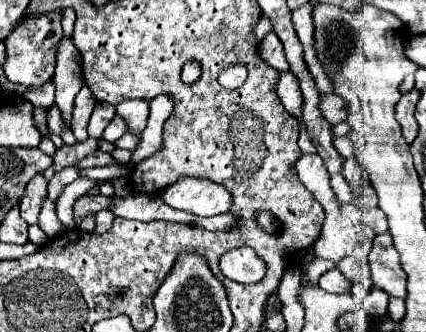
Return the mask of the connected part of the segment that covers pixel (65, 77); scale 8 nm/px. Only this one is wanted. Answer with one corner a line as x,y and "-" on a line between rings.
64,36
58,44
56,67
52,81
56,85
56,105
58,105
67,125
62,139
65,144
73,145
77,143
77,139
70,128
72,121
70,113
72,113
72,101
74,101
78,89
84,85
84,79
80,54
70,37

